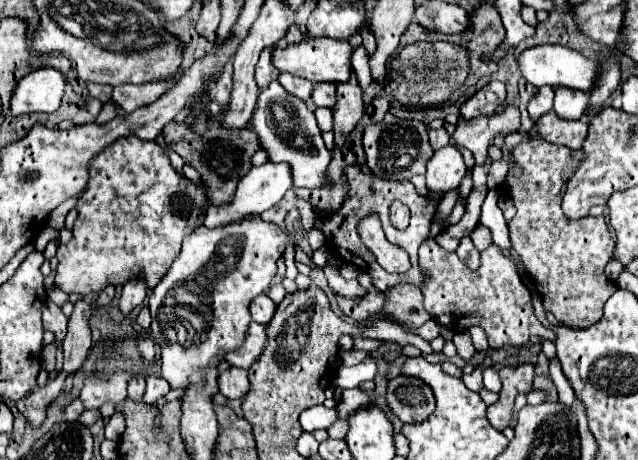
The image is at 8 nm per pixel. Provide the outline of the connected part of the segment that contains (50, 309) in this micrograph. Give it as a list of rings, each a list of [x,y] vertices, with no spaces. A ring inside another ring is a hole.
[[[48,301],[42,309],[42,321],[44,329],[50,329],[56,335],[56,341],[62,341],[68,327],[68,317],[62,313],[62,309],[58,309],[52,301]]]

